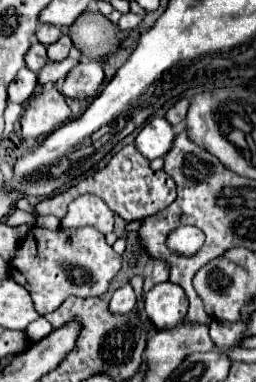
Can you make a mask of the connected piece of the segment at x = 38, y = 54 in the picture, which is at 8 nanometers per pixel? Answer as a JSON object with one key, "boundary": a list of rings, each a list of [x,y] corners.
{"boundary":[[[40,42],[32,44],[30,50],[26,52],[24,56],[24,62],[26,62],[26,68],[30,68],[32,72],[38,72],[40,66],[44,66],[44,62],[48,62],[48,56],[46,56],[46,46],[42,46]]]}

